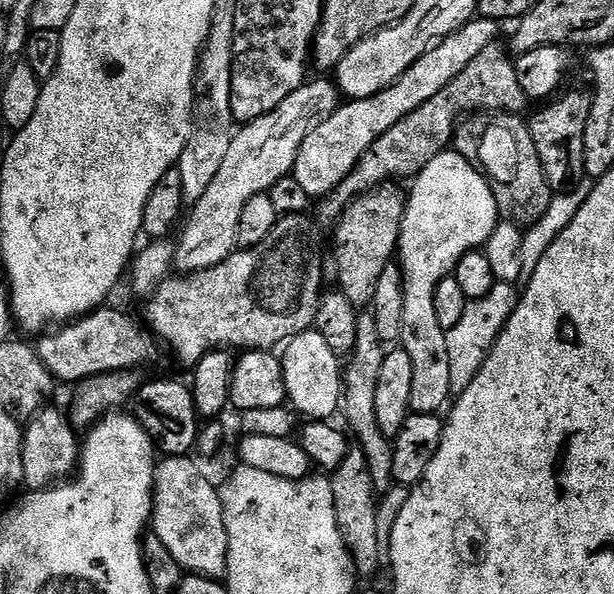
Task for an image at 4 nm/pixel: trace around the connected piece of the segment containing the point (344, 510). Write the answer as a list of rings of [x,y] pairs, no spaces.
[[[352,447],[349,448],[346,459],[342,459],[342,467],[338,467],[330,477],[338,531],[361,578],[374,576],[380,569],[380,561],[382,565],[382,533],[380,537],[380,517],[376,514],[376,485],[372,482],[371,472],[373,470],[364,452],[359,447]]]

